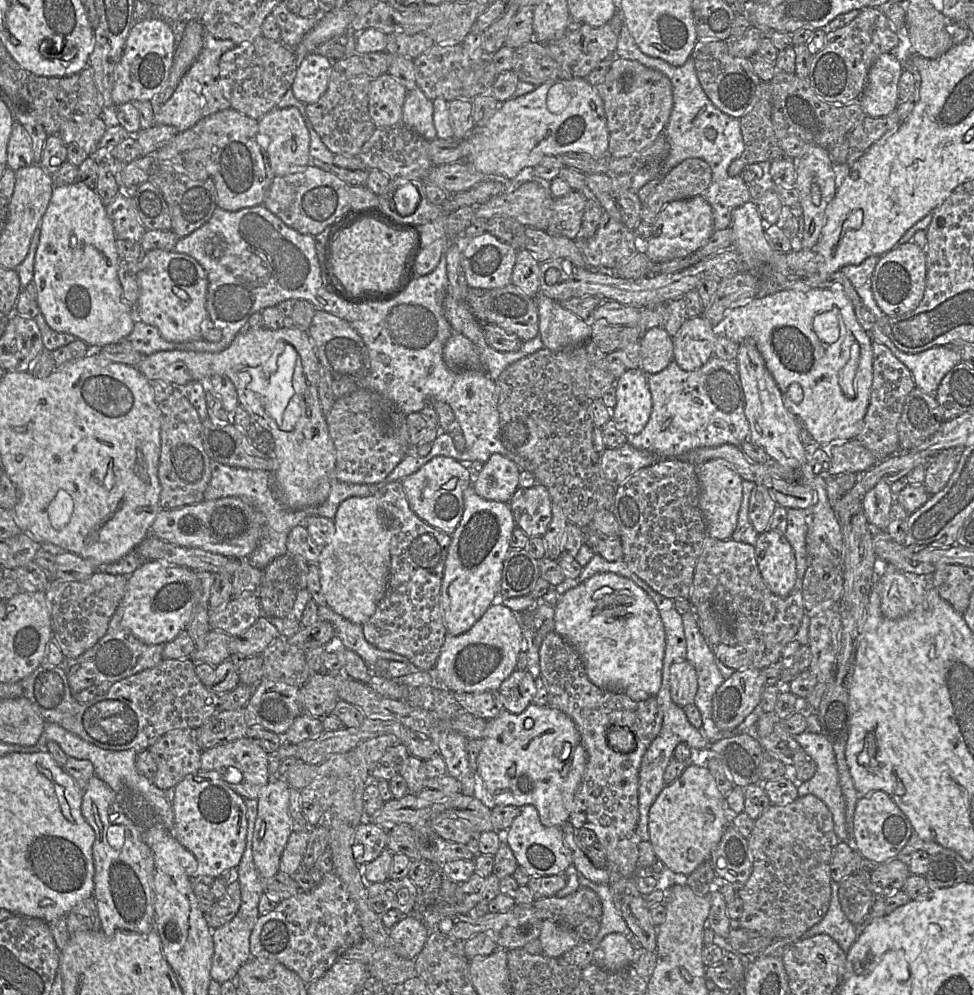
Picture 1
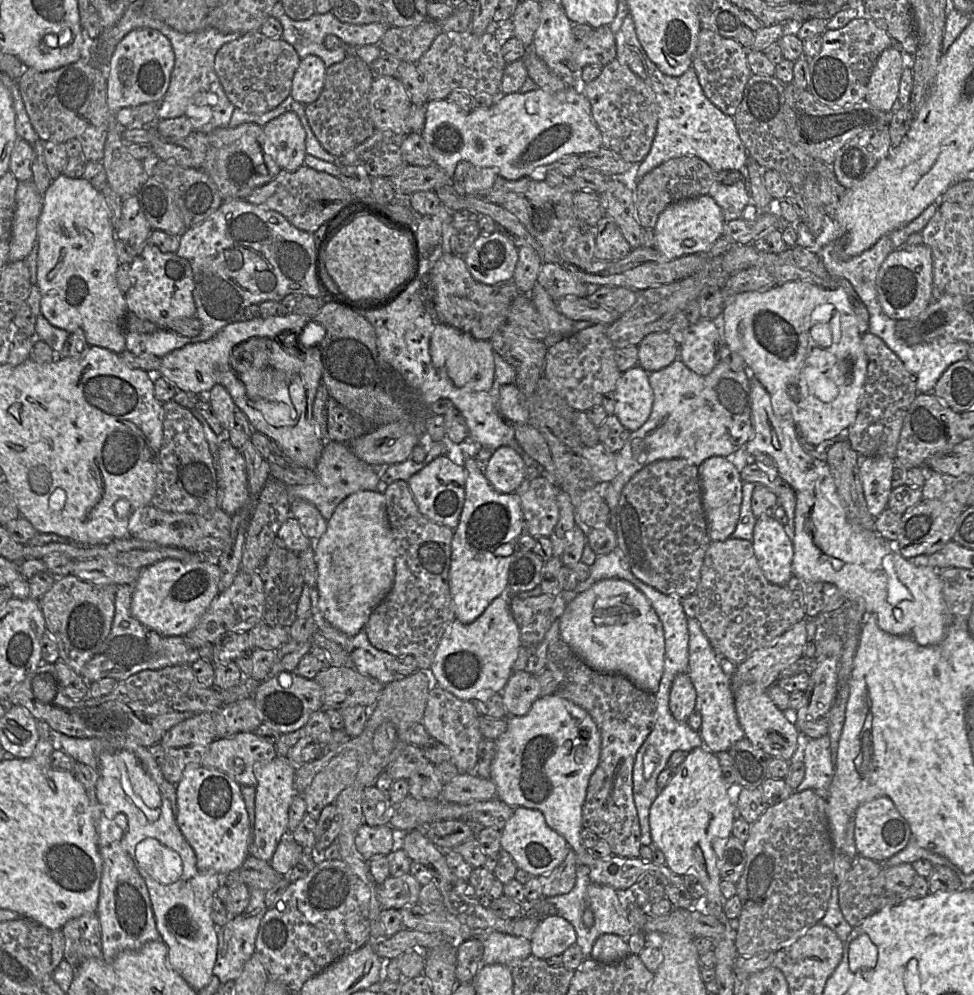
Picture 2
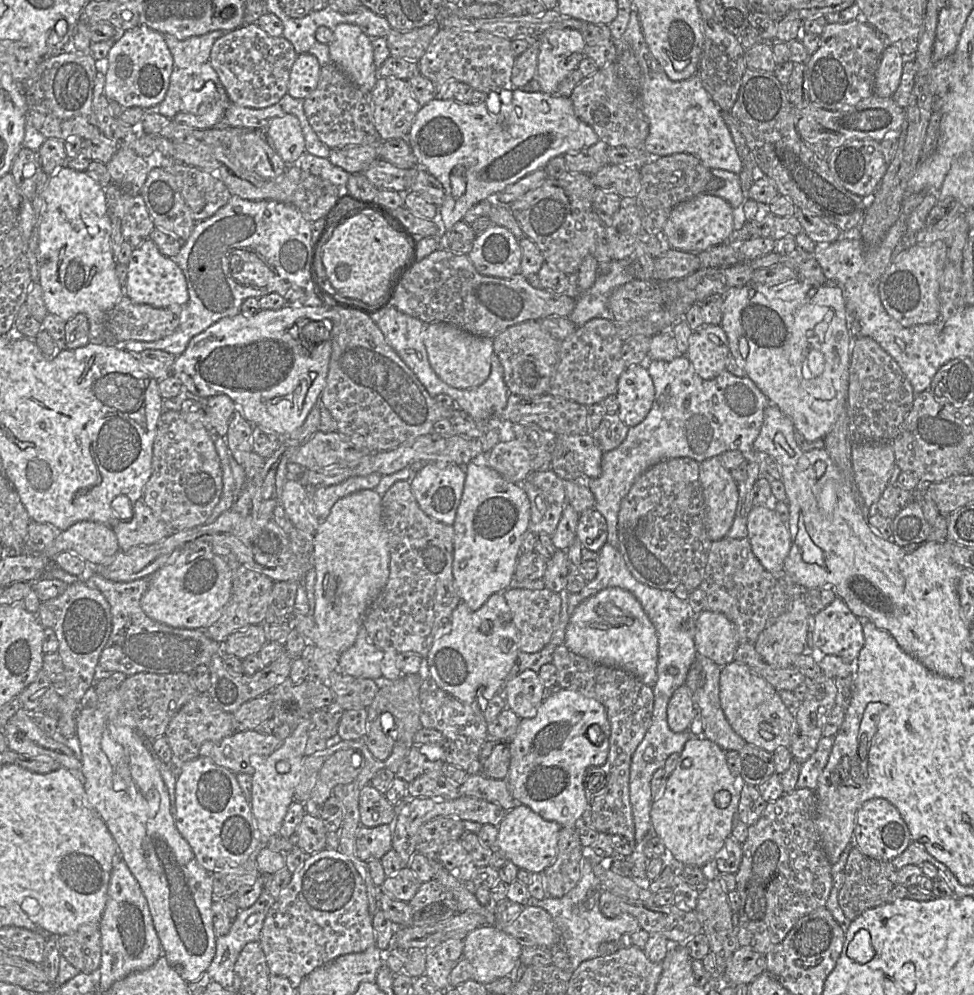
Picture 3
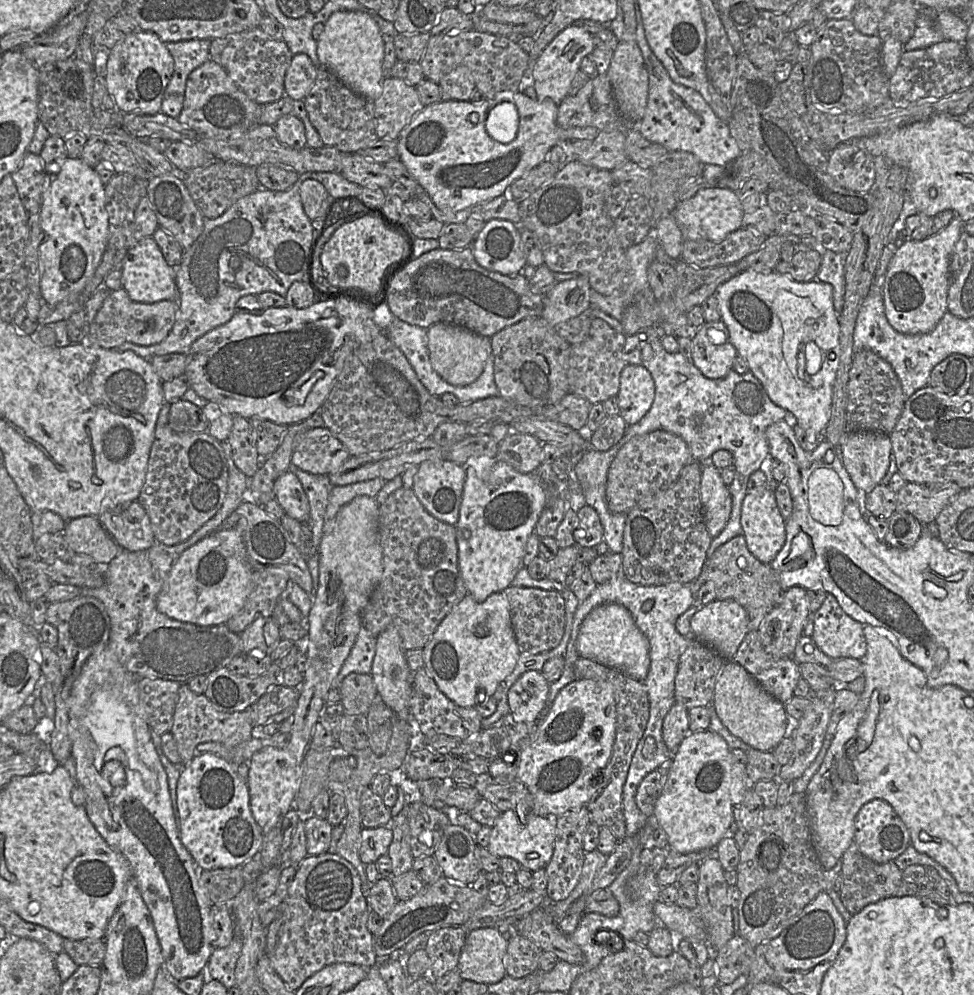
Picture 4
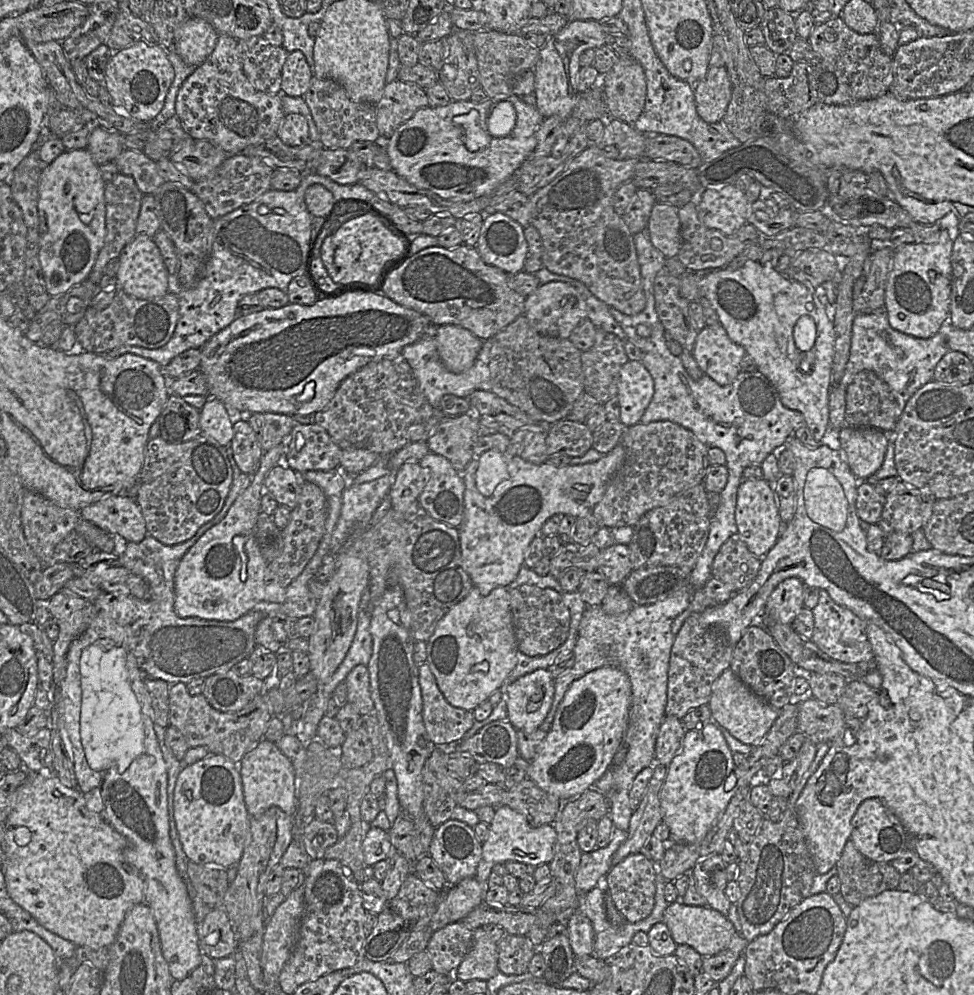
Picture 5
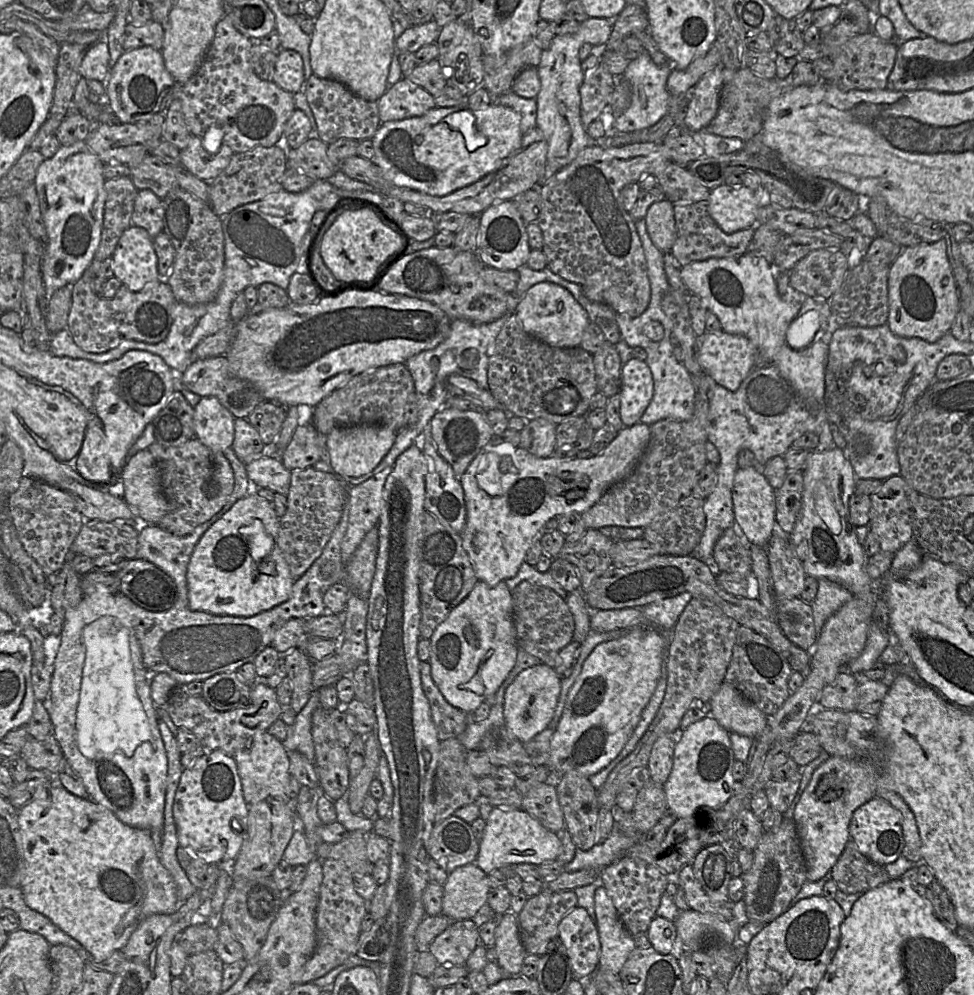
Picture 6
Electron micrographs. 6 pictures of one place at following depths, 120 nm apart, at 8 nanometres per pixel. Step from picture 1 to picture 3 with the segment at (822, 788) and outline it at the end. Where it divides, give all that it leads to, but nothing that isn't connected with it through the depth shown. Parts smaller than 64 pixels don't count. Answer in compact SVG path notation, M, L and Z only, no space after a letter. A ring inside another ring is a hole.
M821 737L815 752L803 763L800 764L800 771L796 788L808 788L815 791L818 784L818 777L827 764L834 737Z

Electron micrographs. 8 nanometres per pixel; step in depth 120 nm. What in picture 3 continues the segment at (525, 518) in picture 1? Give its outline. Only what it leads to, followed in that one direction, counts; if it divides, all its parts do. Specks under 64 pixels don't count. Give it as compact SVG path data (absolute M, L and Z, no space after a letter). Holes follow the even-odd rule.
M549 469L531 472L521 485L530 501L529 531L552 535L567 503L563 479Z

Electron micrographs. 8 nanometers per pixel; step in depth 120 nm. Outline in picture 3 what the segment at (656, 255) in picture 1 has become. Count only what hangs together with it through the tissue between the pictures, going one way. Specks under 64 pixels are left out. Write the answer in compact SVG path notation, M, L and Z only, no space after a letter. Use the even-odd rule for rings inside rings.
M704 192L679 203L672 209L661 237L670 248L700 253L725 243L734 230L734 209L731 205L718 196Z

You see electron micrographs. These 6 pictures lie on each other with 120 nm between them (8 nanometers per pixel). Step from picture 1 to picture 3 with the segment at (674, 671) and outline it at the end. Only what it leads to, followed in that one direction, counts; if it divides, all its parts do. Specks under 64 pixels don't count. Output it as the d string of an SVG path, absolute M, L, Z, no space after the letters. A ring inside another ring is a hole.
M686 684L678 687L672 694L667 708L667 722L675 733L689 731L695 715L694 694Z

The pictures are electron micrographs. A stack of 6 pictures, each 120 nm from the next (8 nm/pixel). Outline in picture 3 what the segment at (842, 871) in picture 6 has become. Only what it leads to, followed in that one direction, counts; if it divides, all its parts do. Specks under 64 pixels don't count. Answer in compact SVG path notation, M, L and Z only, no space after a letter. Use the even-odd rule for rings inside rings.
M854 845L844 868L845 881L838 893L838 902L844 914L851 921L869 908L888 902L888 896L896 883L897 869L891 861L879 861L863 854Z

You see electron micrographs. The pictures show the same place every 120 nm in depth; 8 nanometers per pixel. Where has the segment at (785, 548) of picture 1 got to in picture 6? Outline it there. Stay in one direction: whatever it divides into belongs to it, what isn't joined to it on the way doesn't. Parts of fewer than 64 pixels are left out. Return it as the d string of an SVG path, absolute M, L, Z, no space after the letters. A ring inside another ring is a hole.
M739 468L733 484L733 507L737 524L752 545L766 547L778 531L776 527L775 489L768 483L760 468Z

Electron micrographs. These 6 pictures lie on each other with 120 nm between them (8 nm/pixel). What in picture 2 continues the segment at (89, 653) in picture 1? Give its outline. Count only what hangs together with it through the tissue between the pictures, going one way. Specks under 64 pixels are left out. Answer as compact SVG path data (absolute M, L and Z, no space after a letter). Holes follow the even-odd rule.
M133 585L117 586L111 631L80 675L88 683L102 678L113 678L119 682L142 670L157 670L181 664L191 665L199 658L197 650L188 646L184 636L162 636L134 618L130 611L132 594Z

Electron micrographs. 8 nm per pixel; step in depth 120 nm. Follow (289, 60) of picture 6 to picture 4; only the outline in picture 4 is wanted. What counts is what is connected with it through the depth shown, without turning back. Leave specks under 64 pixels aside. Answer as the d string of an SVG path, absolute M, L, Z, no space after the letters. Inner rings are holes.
M304 53L293 55L285 75L285 95L294 100L304 100L313 87L316 77L317 68L308 55Z

